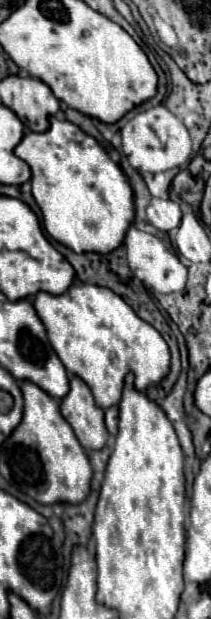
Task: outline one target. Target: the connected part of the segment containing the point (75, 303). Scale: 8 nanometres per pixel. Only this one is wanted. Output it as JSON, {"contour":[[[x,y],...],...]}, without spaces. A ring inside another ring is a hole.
{"contour":[[[75,284],[61,296],[39,292],[33,298],[33,306],[67,372],[79,376],[91,388],[97,406],[103,410],[119,404],[129,372],[135,376],[135,390],[157,386],[169,374],[171,354],[167,342],[113,290],[93,284]],[[117,348],[123,348],[121,358],[113,356]]]}

